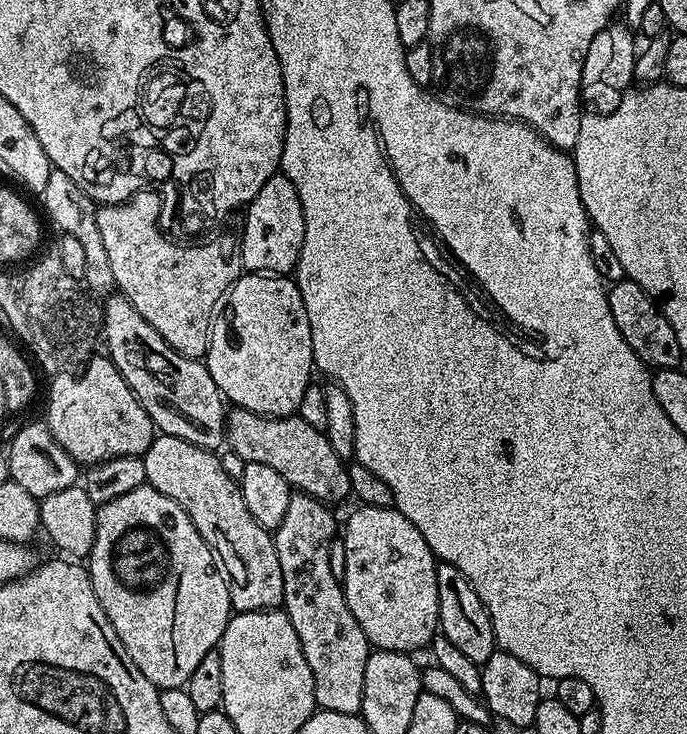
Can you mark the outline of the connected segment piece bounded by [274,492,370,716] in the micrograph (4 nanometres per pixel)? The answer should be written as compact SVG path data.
M296 492L290 498L286 518L274 529L278 566L282 566L284 583L282 611L290 618L290 626L294 626L298 642L302 642L302 654L306 654L310 674L314 674L317 705L325 712L355 716L362 706L362 682L366 682L366 658L370 645L366 634L362 634L362 626L358 626L358 618L354 618L350 606L346 606L343 583L334 570L330 570L330 546L338 539L338 524L336 528L336 516L332 512L335 511L324 501L307 496L305 492Z

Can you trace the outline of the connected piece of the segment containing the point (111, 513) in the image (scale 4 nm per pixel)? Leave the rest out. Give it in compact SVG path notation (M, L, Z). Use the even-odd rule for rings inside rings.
M145 486L130 490L130 494L122 494L122 498L97 507L94 546L86 558L86 567L94 594L98 594L98 602L102 602L102 610L106 610L110 626L114 626L114 634L122 638L126 654L134 658L134 666L146 674L148 681L161 690L187 685L198 662L219 645L234 615L226 566L216 557L215 548L198 534L186 510L157 488Z

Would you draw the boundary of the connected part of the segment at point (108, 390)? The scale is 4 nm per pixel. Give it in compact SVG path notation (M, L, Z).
M93 355L75 374L58 372L51 380L46 423L77 464L87 466L119 456L143 457L154 439L152 419L107 355Z

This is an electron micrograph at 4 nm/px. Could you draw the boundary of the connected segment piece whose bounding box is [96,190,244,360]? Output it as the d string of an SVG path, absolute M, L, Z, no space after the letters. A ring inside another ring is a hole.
M152 190L133 192L122 204L97 207L96 221L119 295L125 296L178 354L191 360L207 357L214 313L244 268L239 239L177 242L169 238L161 227L162 201Z

